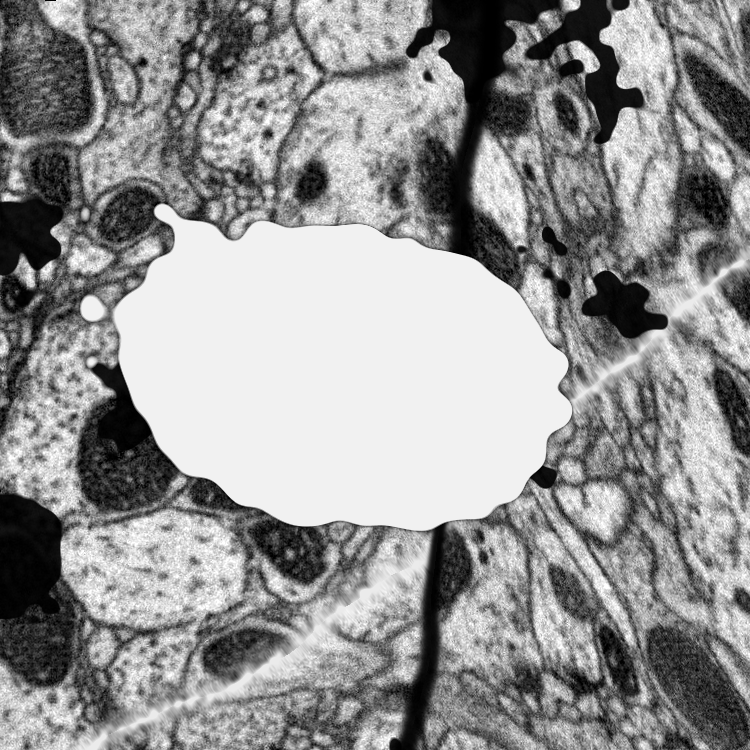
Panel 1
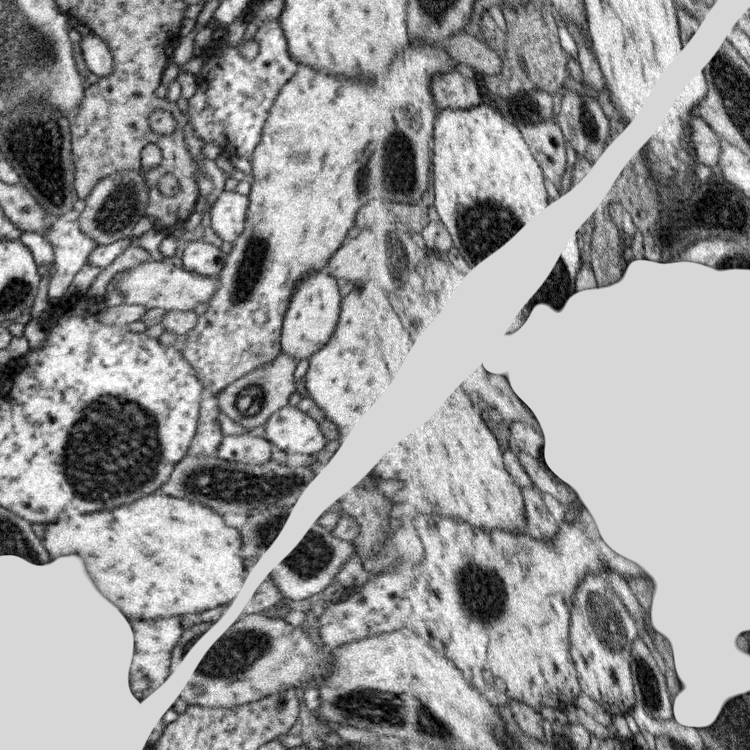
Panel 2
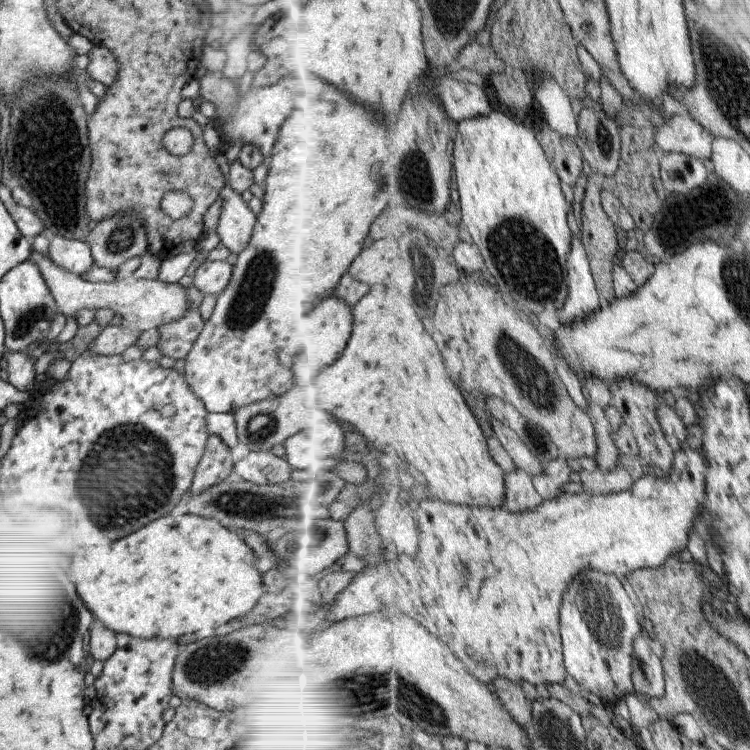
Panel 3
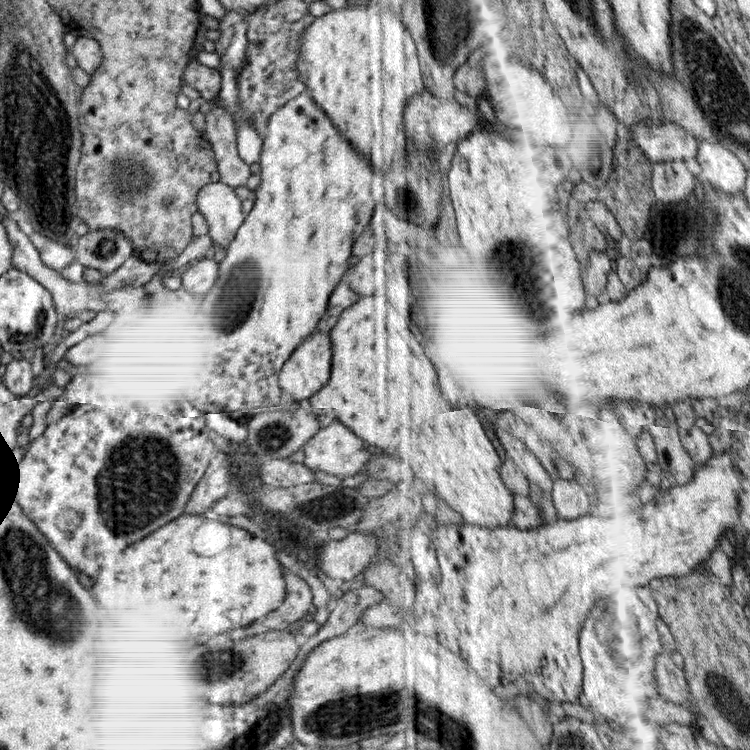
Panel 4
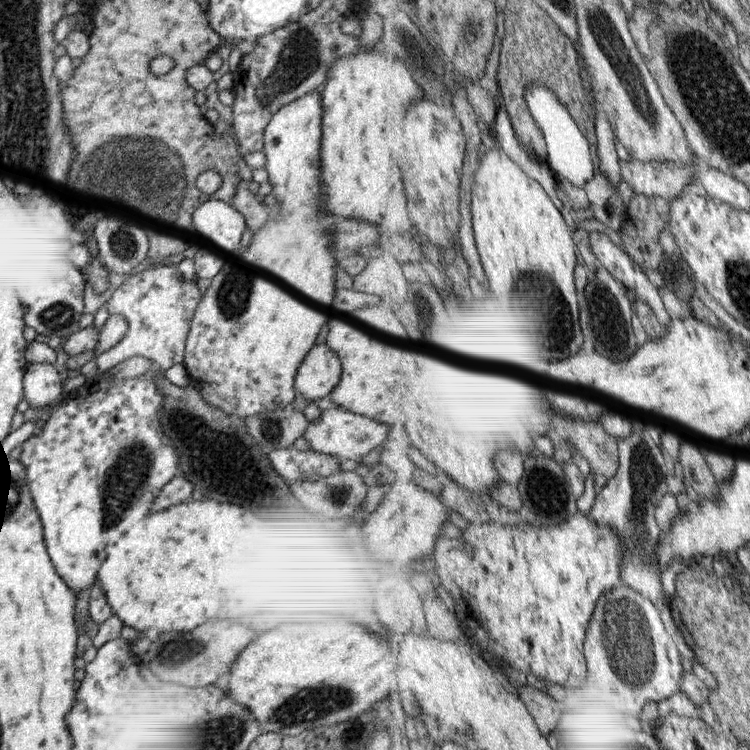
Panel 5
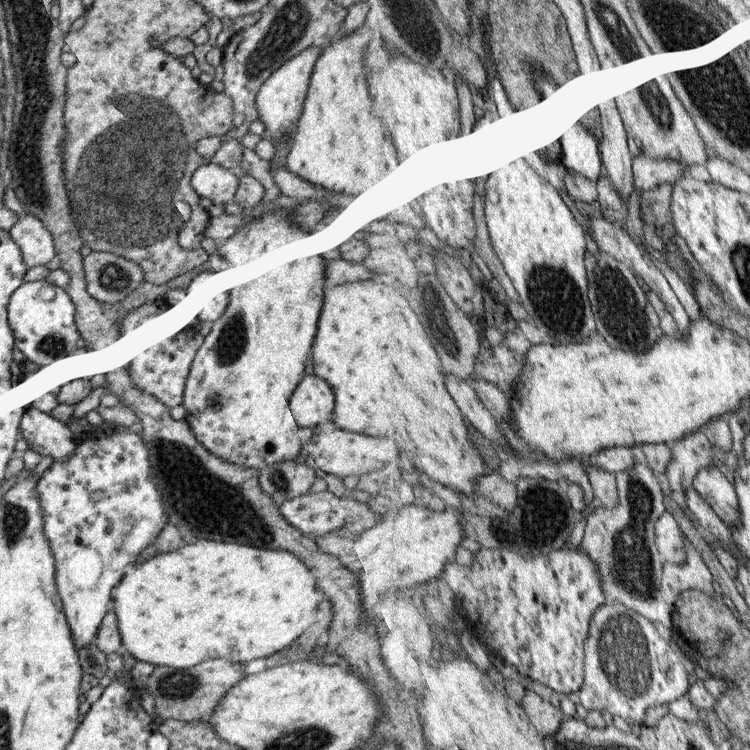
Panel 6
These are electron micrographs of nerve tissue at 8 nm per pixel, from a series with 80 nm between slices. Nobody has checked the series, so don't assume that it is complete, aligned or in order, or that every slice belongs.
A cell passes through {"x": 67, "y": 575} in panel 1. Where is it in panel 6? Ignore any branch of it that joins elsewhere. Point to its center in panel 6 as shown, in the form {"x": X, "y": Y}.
{"x": 234, "y": 602}

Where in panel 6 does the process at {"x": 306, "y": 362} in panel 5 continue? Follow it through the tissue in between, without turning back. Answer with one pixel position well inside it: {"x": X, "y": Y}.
{"x": 310, "y": 405}

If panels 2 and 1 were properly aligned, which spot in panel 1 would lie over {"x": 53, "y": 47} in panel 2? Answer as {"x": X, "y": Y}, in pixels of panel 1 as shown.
{"x": 72, "y": 64}

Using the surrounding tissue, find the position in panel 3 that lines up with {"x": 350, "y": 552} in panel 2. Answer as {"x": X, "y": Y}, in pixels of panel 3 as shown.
{"x": 339, "y": 535}

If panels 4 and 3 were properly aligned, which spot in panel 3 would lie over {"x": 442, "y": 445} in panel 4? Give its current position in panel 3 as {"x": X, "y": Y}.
{"x": 430, "y": 429}

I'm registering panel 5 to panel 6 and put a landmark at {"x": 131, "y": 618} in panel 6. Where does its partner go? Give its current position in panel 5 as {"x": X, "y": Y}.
{"x": 122, "y": 583}

